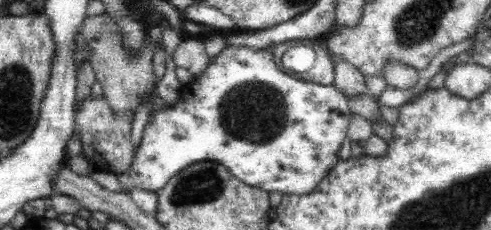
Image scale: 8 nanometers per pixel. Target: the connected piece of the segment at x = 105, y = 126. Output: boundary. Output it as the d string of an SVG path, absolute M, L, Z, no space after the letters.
M92 97L77 102L75 115L73 115L72 138L79 139L81 144L81 155L93 165L95 169L113 173L113 175L123 175L128 173L134 160L135 146L132 141L133 116L135 111L121 111L121 114L114 115L113 110L104 98Z

